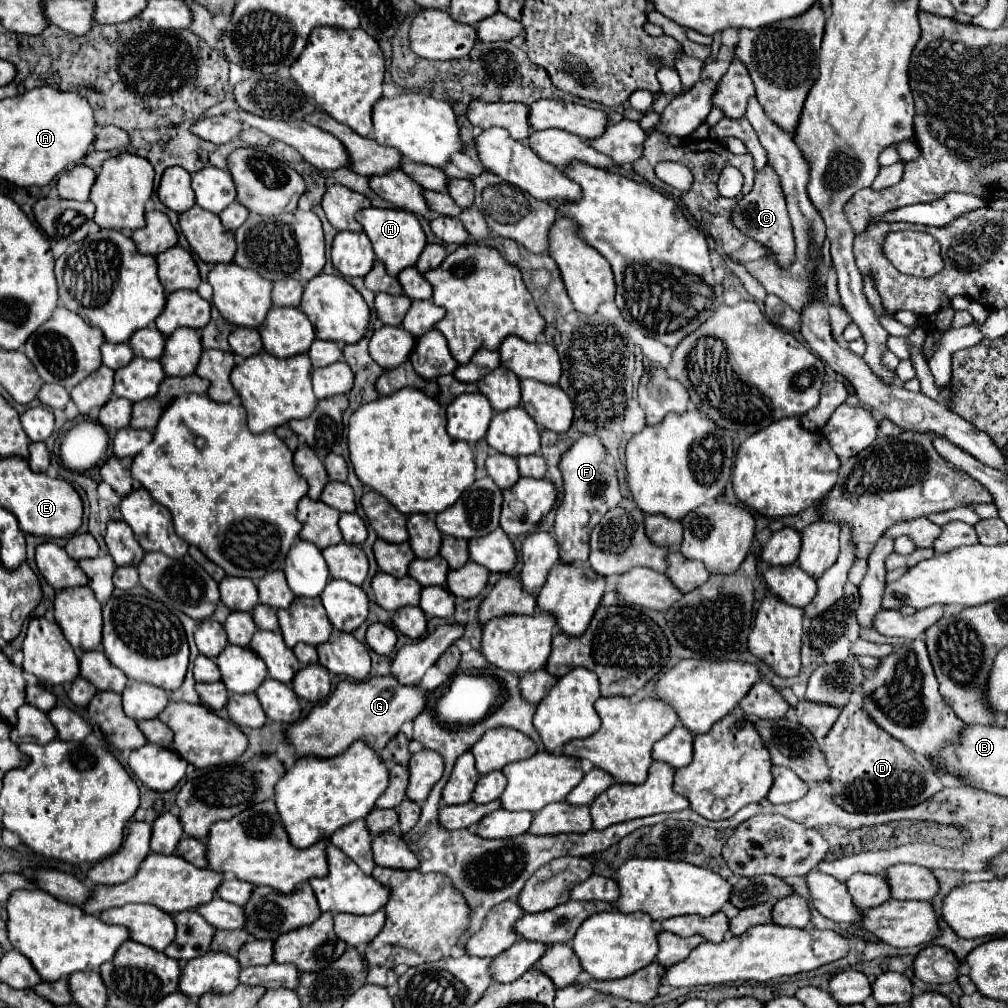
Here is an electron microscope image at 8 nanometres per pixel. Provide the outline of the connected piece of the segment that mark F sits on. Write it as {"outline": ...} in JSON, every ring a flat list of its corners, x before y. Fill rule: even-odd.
{"outline":[[581,435,559,461,563,475,563,499,555,517,555,539,559,543,559,555,565,563,585,563,589,559,589,533,601,521,601,517,619,505,621,491,615,467,607,465,607,449,597,435],[583,519,589,523,585,527]]}

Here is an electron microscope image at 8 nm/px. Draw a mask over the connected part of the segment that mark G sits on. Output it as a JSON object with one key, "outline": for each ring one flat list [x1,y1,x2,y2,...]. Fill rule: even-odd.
{"outline":[[381,675,367,681,341,681,331,697,321,705,315,705,311,713,287,727,287,741,297,749,297,757,335,757,361,739,375,751,381,751,391,737,395,737,407,719,415,719,425,705,431,691,419,685,405,687,393,675]]}

